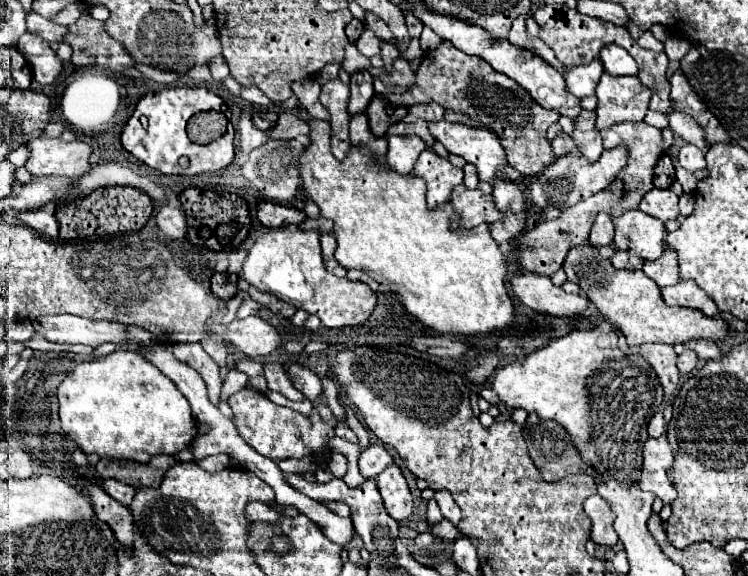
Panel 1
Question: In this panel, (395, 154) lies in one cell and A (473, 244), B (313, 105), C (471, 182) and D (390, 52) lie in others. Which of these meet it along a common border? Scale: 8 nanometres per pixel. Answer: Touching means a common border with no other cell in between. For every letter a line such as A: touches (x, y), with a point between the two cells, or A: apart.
A: touches (395, 170)
B: apart
C: apart
D: apart

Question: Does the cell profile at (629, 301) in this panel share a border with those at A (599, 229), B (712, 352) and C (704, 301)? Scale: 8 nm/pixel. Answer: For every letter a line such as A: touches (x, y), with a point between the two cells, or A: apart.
A: touches (592, 245)
B: touches (700, 338)
C: touches (684, 307)

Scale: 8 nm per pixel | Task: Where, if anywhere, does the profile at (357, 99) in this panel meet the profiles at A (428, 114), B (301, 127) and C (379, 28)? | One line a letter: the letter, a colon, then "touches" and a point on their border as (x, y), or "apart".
A: apart
B: apart
C: apart

